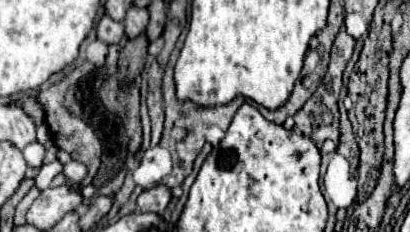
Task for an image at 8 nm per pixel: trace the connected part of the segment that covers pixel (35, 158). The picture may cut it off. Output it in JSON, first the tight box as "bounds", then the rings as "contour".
{"bounds":[23,141,45,167],"contour":[[[33,141],[23,149],[23,155],[25,155],[25,161],[29,167],[39,167],[43,161],[43,155],[45,155],[45,145],[41,145],[39,141]]]}

